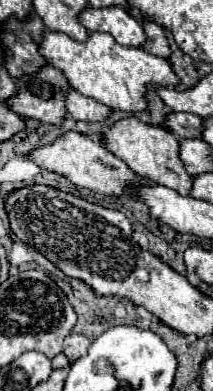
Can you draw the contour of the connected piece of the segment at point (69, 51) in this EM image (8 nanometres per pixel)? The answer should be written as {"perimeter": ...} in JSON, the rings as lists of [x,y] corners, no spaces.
{"perimeter":[[[44,31],[38,47],[40,55],[64,73],[70,87],[86,97],[100,101],[110,109],[144,111],[146,85],[178,85],[178,77],[166,59],[156,57],[142,47],[124,47],[114,41],[110,33],[90,33],[86,41],[74,41],[60,31]]]}

